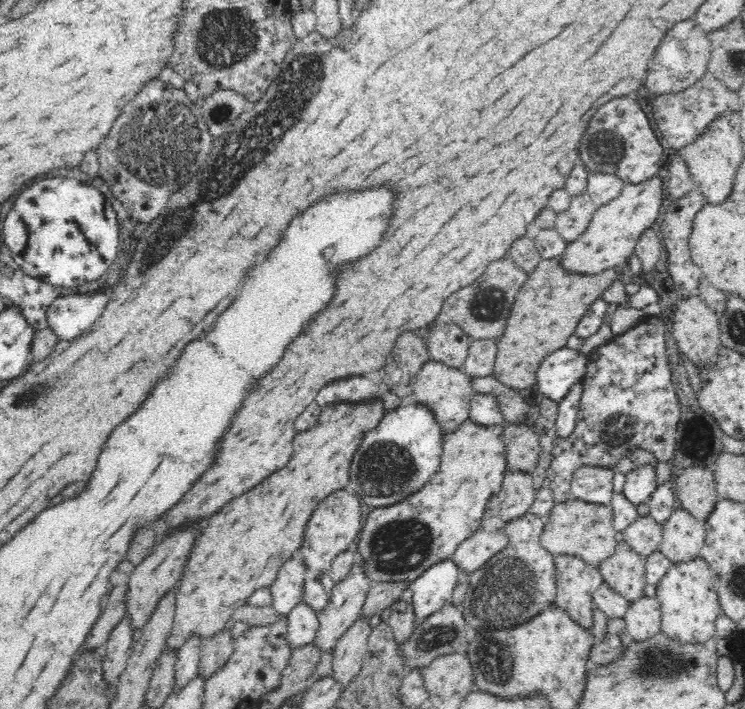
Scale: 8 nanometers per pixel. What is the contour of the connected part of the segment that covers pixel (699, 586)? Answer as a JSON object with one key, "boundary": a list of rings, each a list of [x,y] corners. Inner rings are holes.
{"boundary":[[[698,556],[690,562],[673,563],[658,582],[657,600],[660,608],[661,631],[672,640],[696,644],[716,639],[715,620],[722,614],[719,597],[714,590],[709,564]]]}

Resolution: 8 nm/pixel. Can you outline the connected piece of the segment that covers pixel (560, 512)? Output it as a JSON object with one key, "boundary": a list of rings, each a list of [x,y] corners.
{"boundary":[[[572,498],[567,502],[556,503],[552,508],[549,516],[545,518],[544,533],[540,542],[550,554],[577,556],[588,564],[598,566],[614,554],[618,543],[616,533],[610,505],[596,505]]]}

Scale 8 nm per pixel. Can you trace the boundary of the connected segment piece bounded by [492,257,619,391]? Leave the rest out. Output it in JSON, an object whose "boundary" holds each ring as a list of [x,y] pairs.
{"boundary":[[[560,257],[542,259],[540,264],[538,264],[532,272],[528,273],[530,274],[530,278],[528,278],[526,286],[516,294],[504,332],[502,332],[500,338],[495,339],[498,350],[496,350],[492,375],[494,378],[498,379],[498,381],[504,383],[504,385],[512,387],[517,391],[523,388],[529,388],[536,383],[536,372],[538,372],[542,361],[555,350],[567,346],[567,340],[570,336],[574,335],[577,322],[580,322],[580,318],[582,318],[586,310],[590,308],[592,302],[600,299],[602,293],[616,278],[619,278],[616,267],[606,269],[603,273],[588,275],[570,273],[570,271],[564,269],[564,265],[560,262],[562,262]]]}

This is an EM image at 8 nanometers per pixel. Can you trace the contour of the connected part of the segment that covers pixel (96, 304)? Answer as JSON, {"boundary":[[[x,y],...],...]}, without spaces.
{"boundary":[[[108,290],[64,293],[47,310],[48,327],[54,329],[58,340],[76,338],[100,318],[108,300]]]}

